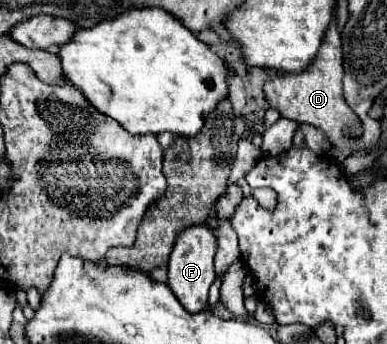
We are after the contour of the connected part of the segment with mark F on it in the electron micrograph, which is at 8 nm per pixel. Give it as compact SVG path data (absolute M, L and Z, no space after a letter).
M202 224L182 230L174 242L168 260L168 286L172 288L176 298L186 306L188 312L196 314L208 308L208 290L216 278L214 254L216 254L216 242L212 238L212 232Z

